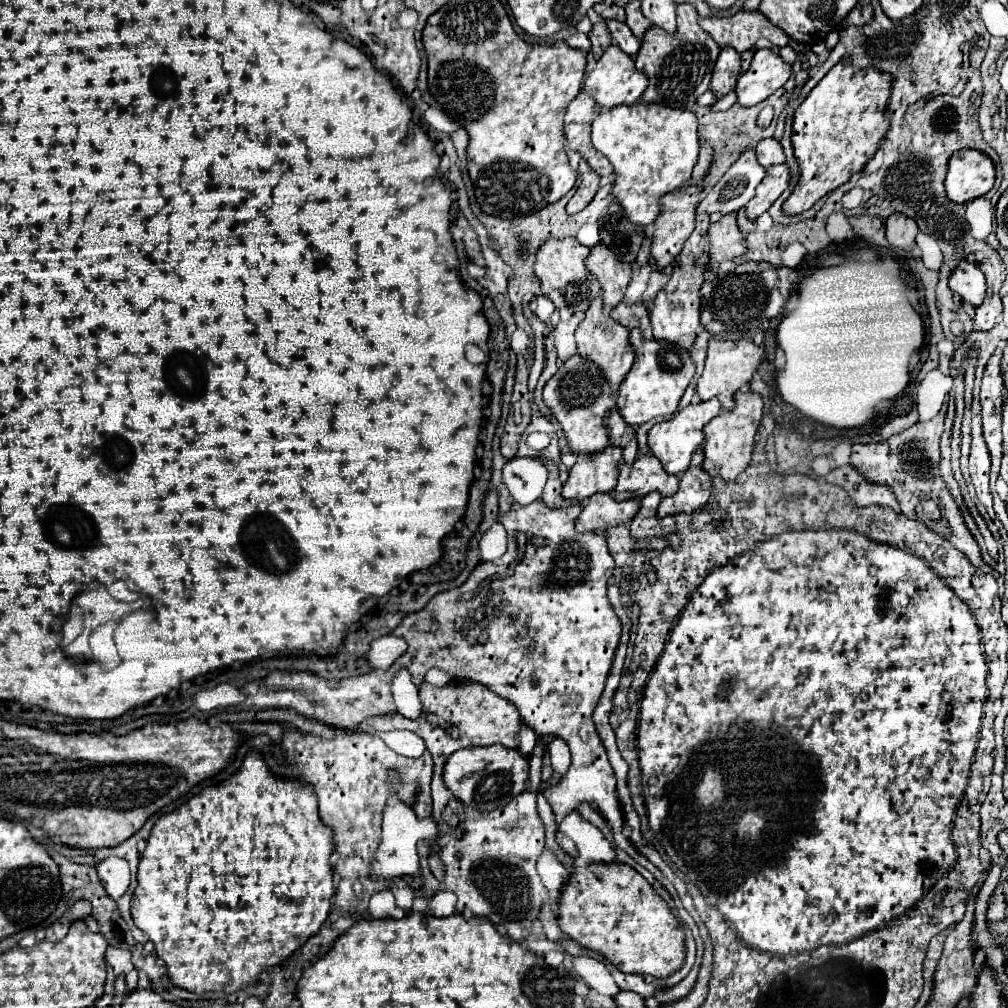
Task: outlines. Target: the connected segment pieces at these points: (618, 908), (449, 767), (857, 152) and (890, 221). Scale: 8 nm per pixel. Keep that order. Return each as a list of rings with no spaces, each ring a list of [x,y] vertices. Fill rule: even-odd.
[[[623,862],[575,866],[557,908],[561,930],[583,948],[601,952],[621,972],[665,978],[679,970],[685,960],[681,922],[651,884]]]
[[[471,746],[457,750],[447,758],[443,782],[465,806],[477,810],[495,810],[509,804],[517,794],[525,790],[527,774],[529,762],[519,750],[505,746]]]
[[[843,62],[833,66],[825,74],[825,78],[809,92],[809,96],[795,110],[795,116],[793,116],[791,140],[793,140],[793,150],[795,150],[795,158],[797,158],[801,176],[799,176],[797,186],[793,188],[791,196],[783,204],[783,212],[787,216],[797,216],[797,214],[809,210],[819,198],[823,198],[829,192],[833,192],[835,188],[843,186],[845,182],[851,180],[853,174],[859,174],[865,168],[865,164],[877,152],[881,138],[889,130],[889,124],[885,120],[885,106],[887,106],[889,94],[891,94],[891,76],[889,74],[883,74],[875,68],[859,70],[859,68],[853,68]]]
[[[891,214],[887,220],[887,240],[891,246],[897,246],[905,252],[911,252],[915,246],[915,238],[919,234],[917,224],[905,214]]]

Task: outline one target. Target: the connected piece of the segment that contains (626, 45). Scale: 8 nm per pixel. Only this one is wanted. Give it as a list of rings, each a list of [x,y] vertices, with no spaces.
[[[605,20],[605,24],[607,24],[607,30],[609,30],[609,34],[611,34],[613,44],[617,44],[625,54],[633,56],[633,54],[639,52],[641,42],[633,36],[633,32],[629,30],[627,24],[621,24],[621,22],[617,22],[617,20]]]

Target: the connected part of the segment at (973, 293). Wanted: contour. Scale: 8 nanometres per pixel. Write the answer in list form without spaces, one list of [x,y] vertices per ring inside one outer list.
[[[959,260],[959,264],[949,274],[949,288],[973,306],[979,306],[985,296],[985,276],[969,260]]]

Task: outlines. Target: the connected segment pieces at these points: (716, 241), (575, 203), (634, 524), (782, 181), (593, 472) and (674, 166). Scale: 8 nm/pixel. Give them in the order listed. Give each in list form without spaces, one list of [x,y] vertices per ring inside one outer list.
[[[725,214],[709,226],[709,262],[707,270],[715,272],[723,260],[733,260],[745,254],[745,236],[737,228],[735,214]]]
[[[591,170],[587,174],[581,176],[581,184],[577,186],[577,192],[573,194],[573,198],[567,204],[567,214],[577,214],[581,212],[595,196],[595,192],[599,190],[599,176]]]
[[[651,492],[641,500],[637,516],[631,520],[631,538],[633,540],[645,540],[645,538],[665,538],[669,534],[669,528],[665,528],[657,520],[657,506],[659,506],[659,492]]]
[[[785,164],[779,166],[771,166],[767,168],[765,178],[761,180],[757,194],[751,202],[747,202],[745,206],[745,214],[749,220],[755,220],[757,216],[761,216],[763,212],[769,210],[769,206],[781,196],[781,192],[787,188],[789,182],[789,168]]]
[[[607,446],[593,456],[579,456],[577,464],[569,470],[569,478],[563,484],[563,498],[583,502],[597,492],[611,492],[617,484],[621,450]]]
[[[661,104],[619,106],[601,112],[593,122],[591,144],[615,170],[613,196],[623,206],[627,218],[633,224],[649,226],[657,218],[659,198],[691,180],[699,154],[697,118],[691,110]]]

